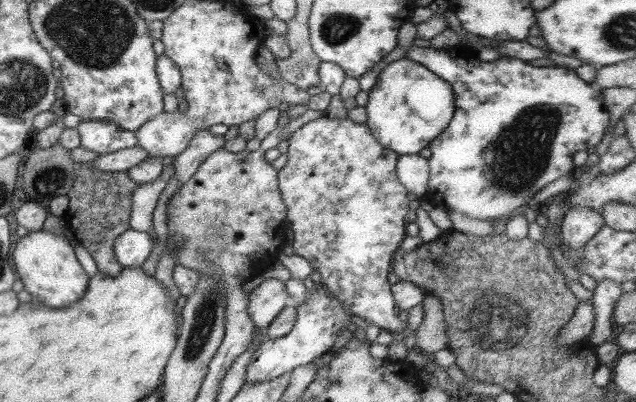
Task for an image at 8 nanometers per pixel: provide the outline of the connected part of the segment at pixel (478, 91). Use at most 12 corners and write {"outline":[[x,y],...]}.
{"outline":[[406,57],[454,90],[425,200],[526,207],[610,125],[564,66]]}

